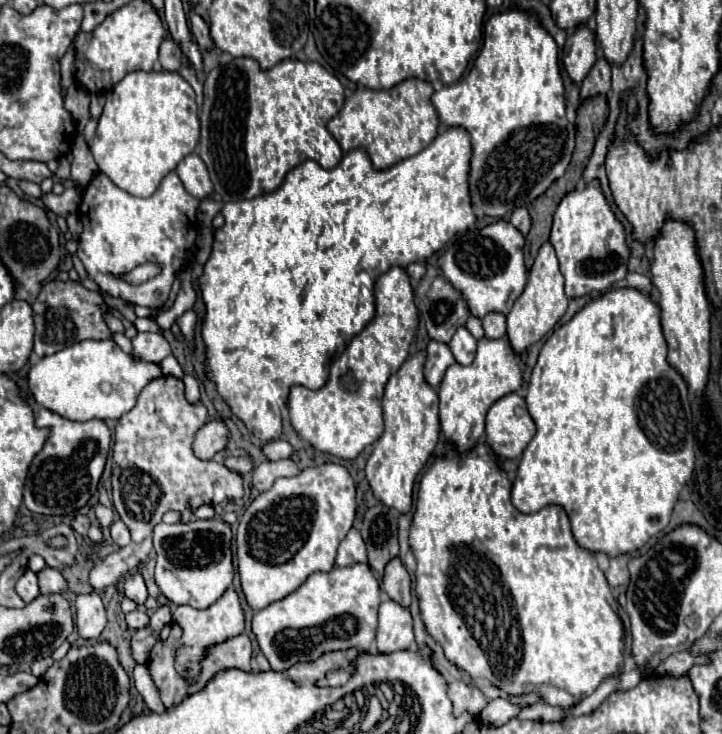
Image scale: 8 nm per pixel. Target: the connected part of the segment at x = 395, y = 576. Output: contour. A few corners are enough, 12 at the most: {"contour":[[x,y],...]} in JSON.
{"contour":[[400,558],[388,562],[382,590],[410,606],[410,576]]}

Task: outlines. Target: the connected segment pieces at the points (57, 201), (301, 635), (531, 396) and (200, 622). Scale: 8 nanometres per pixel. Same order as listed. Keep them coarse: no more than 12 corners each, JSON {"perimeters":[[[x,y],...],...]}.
{"perimeters":[[[74,188],[64,194],[44,194],[46,210],[68,216],[78,210],[80,196]],[[368,564],[314,572],[252,618],[270,668],[372,652]],[[586,304],[540,350],[512,484],[640,550],[694,472],[660,308]],[[228,588],[206,610],[172,608],[182,628],[174,654],[180,678],[196,682],[208,646],[244,632]]]}

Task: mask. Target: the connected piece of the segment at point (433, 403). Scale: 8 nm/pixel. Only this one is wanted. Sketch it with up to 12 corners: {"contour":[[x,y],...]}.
{"contour":[[424,352],[390,376],[384,434],[366,462],[374,496],[406,514],[440,440]]}

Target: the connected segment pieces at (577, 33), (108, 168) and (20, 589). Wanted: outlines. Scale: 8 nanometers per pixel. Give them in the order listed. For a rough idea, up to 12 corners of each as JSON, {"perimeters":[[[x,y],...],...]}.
{"perimeters":[[[580,26],[562,50],[564,70],[574,84],[596,62],[594,34]],[[130,72],[92,138],[100,172],[148,198],[200,138],[192,86]],[[26,570],[16,582],[16,592],[24,602],[32,602],[38,592],[38,580]]]}

